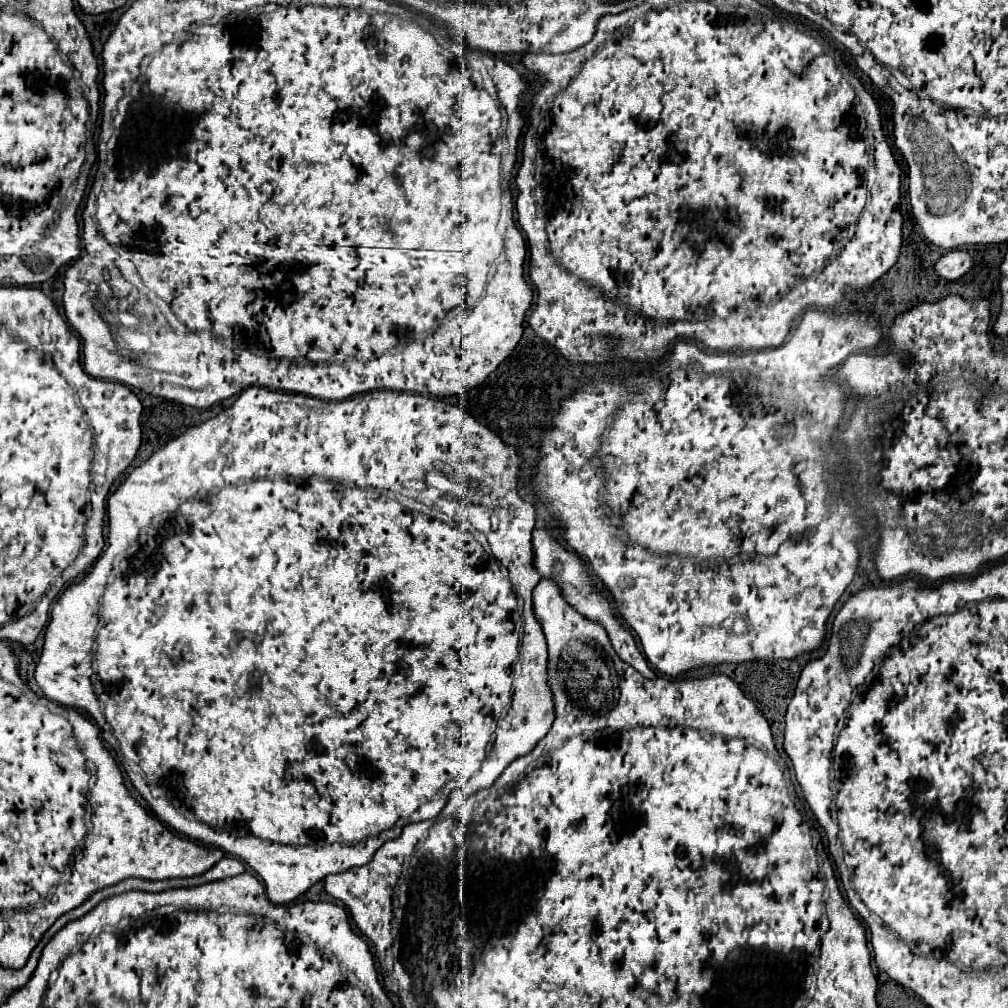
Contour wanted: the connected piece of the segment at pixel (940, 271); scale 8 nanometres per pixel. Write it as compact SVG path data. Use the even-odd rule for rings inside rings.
M952 250L936 262L936 274L946 280L958 280L974 266L974 258L966 250Z

